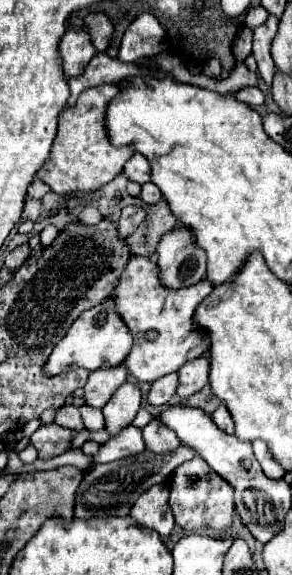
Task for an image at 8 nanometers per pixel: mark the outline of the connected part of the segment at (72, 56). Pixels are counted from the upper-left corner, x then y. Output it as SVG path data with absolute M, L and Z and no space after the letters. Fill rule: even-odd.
M67 27L61 43L59 43L59 53L63 57L63 71L67 77L79 77L87 63L91 61L91 57L97 53L93 43L91 43L91 35L87 27L81 29L73 29Z

